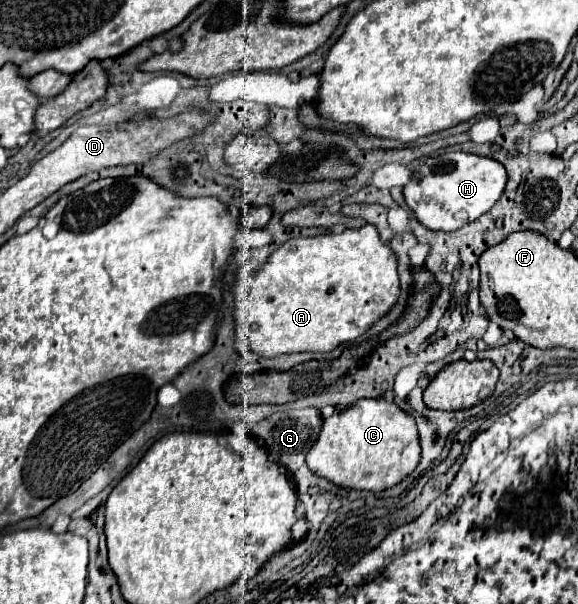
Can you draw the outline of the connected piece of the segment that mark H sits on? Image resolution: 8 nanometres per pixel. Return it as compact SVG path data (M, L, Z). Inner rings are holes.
M445 152L423 160L413 170L413 180L403 188L407 206L429 230L457 230L483 216L505 192L507 170L501 162L469 152Z

